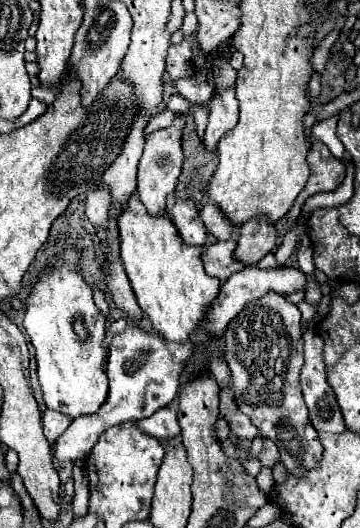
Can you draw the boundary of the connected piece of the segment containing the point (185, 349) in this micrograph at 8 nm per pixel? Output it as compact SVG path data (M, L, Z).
M130 326L122 334L116 334L110 344L110 358L108 358L108 380L110 390L106 402L100 410L92 416L80 416L72 420L68 430L52 444L54 456L58 460L84 460L100 432L124 422L136 422L142 418L152 416L156 410L168 406L176 390L180 386L180 372L184 370L184 362L190 358L192 346L190 344L168 344L158 334L146 332L140 326Z

